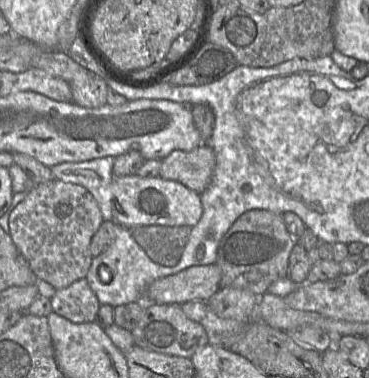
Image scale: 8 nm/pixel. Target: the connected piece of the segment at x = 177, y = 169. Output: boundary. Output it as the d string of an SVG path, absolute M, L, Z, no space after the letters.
M201 144L191 151L174 150L162 159L160 177L177 181L201 195L209 186L216 157L209 144Z

